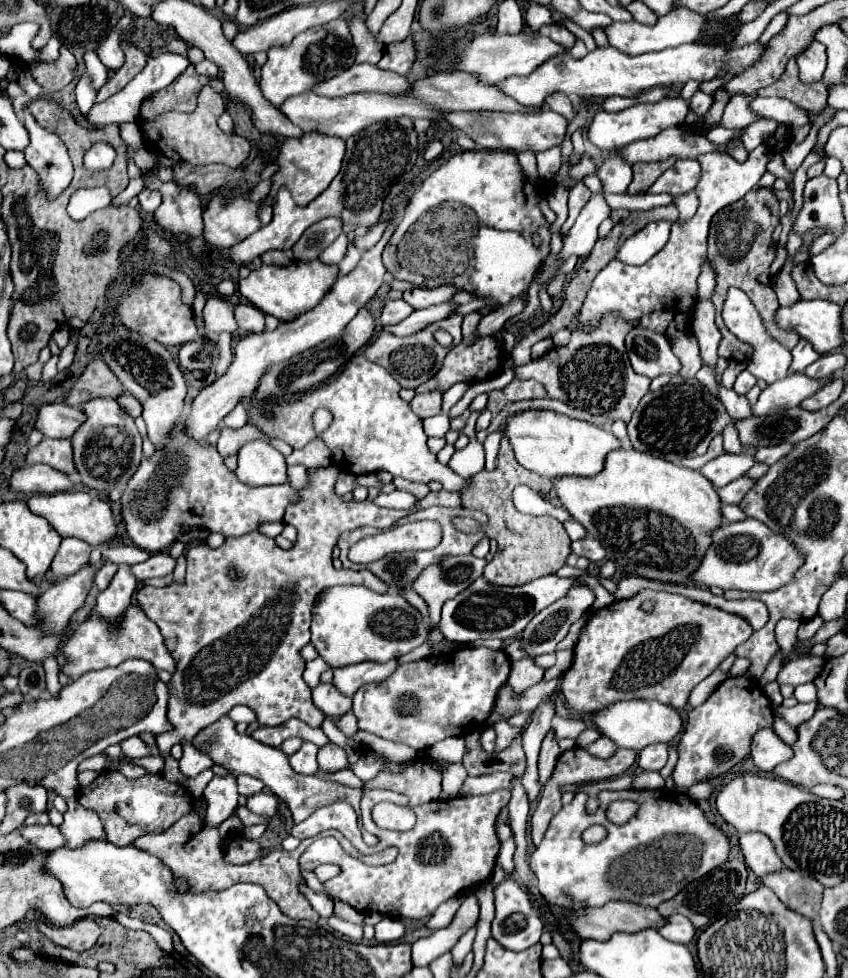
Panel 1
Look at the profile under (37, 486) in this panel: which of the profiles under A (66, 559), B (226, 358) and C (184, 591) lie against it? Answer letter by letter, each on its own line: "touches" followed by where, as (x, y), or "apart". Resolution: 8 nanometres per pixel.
A: apart
B: apart
C: apart

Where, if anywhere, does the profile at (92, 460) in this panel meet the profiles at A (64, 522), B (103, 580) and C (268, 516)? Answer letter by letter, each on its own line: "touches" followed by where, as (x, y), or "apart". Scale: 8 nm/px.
A: touches (93, 491)
B: apart
C: touches (132, 475)

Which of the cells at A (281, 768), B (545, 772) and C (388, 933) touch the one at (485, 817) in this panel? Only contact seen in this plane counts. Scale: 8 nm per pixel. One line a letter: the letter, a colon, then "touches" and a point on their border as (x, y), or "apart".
A: touches (362, 821)
B: apart
C: touches (394, 916)

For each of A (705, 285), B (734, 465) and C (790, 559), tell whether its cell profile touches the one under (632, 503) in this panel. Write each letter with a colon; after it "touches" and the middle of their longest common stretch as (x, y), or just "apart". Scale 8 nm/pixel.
A: apart
B: touches (707, 479)
C: touches (704, 552)

